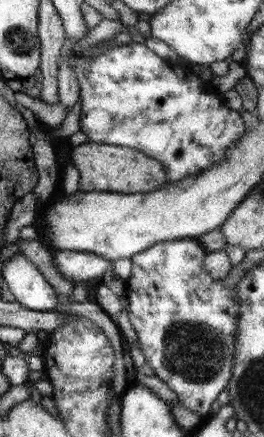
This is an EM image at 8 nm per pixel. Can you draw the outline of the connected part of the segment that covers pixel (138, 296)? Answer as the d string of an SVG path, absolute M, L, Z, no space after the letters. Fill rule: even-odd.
M185 238L178 240L167 240L166 242L159 242L147 248L144 252L139 252L131 256L132 270L130 278L127 279L127 289L124 292L124 297L128 299L128 316L136 336L138 337L140 350L144 353L147 363L153 368L156 375L158 375L162 382L165 382L177 395L179 403L192 412L198 414L209 415L210 406L218 395L227 389L231 372L233 360L235 360L235 336L237 335L237 324L239 319L239 296L236 288L226 288L220 280L214 280L210 273L204 268L204 261L207 255L207 250L203 244L197 239Z

